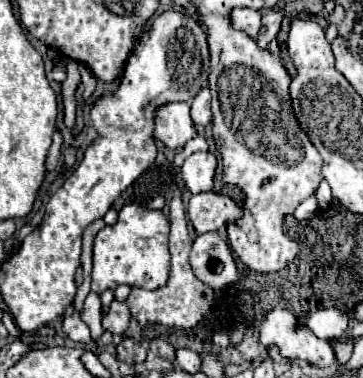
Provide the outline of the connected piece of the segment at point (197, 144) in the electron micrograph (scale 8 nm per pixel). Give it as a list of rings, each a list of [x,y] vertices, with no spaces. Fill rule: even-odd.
[[[197,135],[195,138],[188,141],[183,149],[175,156],[174,163],[177,164],[177,166],[181,166],[186,157],[190,156],[190,154],[197,151],[207,150],[208,144],[205,138],[203,136]]]

